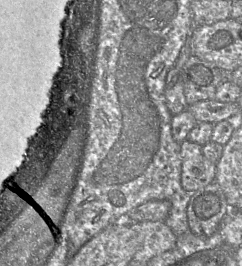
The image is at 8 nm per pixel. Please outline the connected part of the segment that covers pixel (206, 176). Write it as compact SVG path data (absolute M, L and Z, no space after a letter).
M187 139L180 144L182 187L193 193L214 182L217 167L204 156L202 146Z

